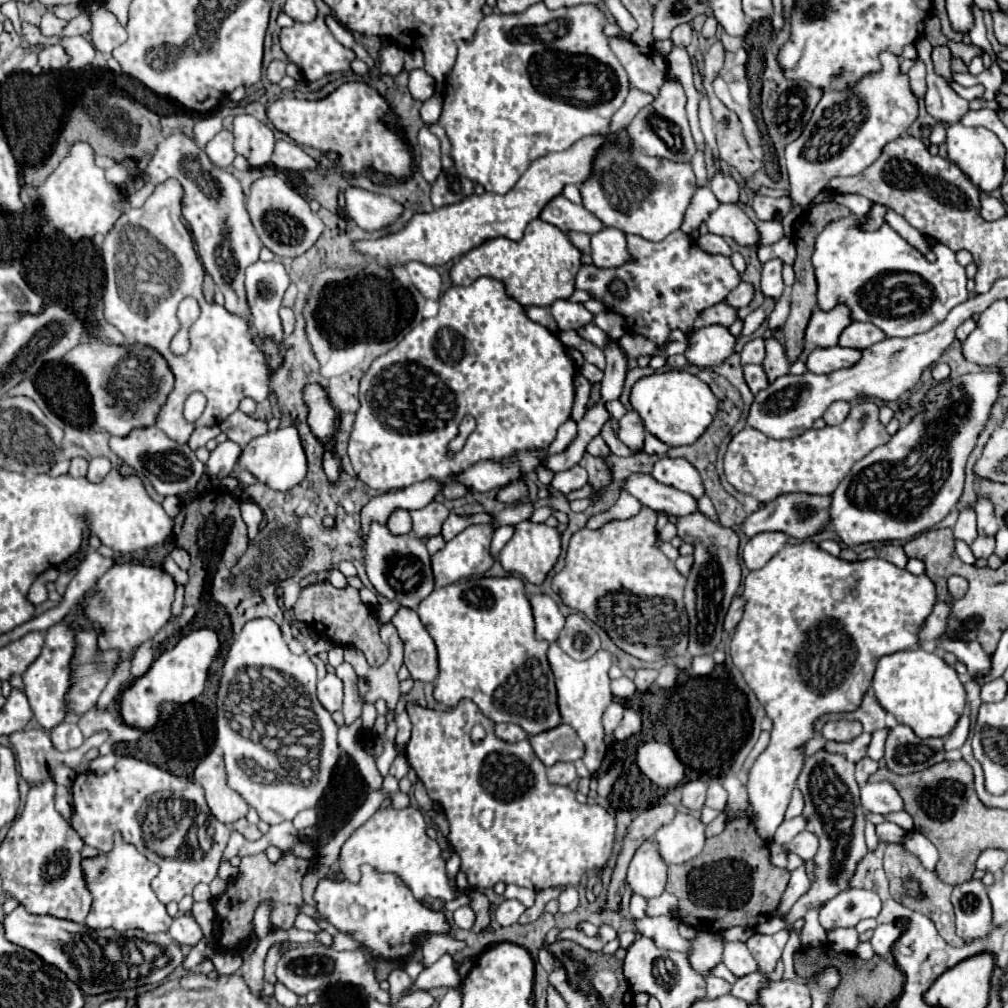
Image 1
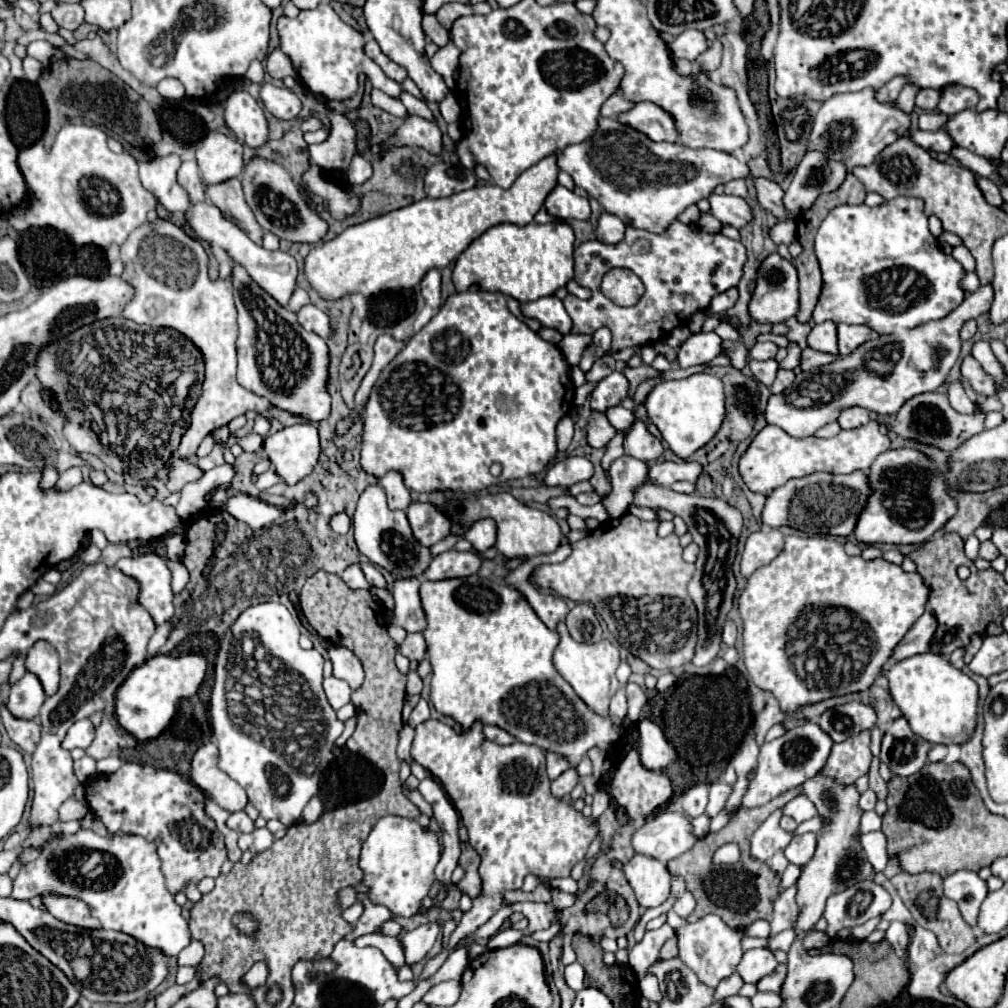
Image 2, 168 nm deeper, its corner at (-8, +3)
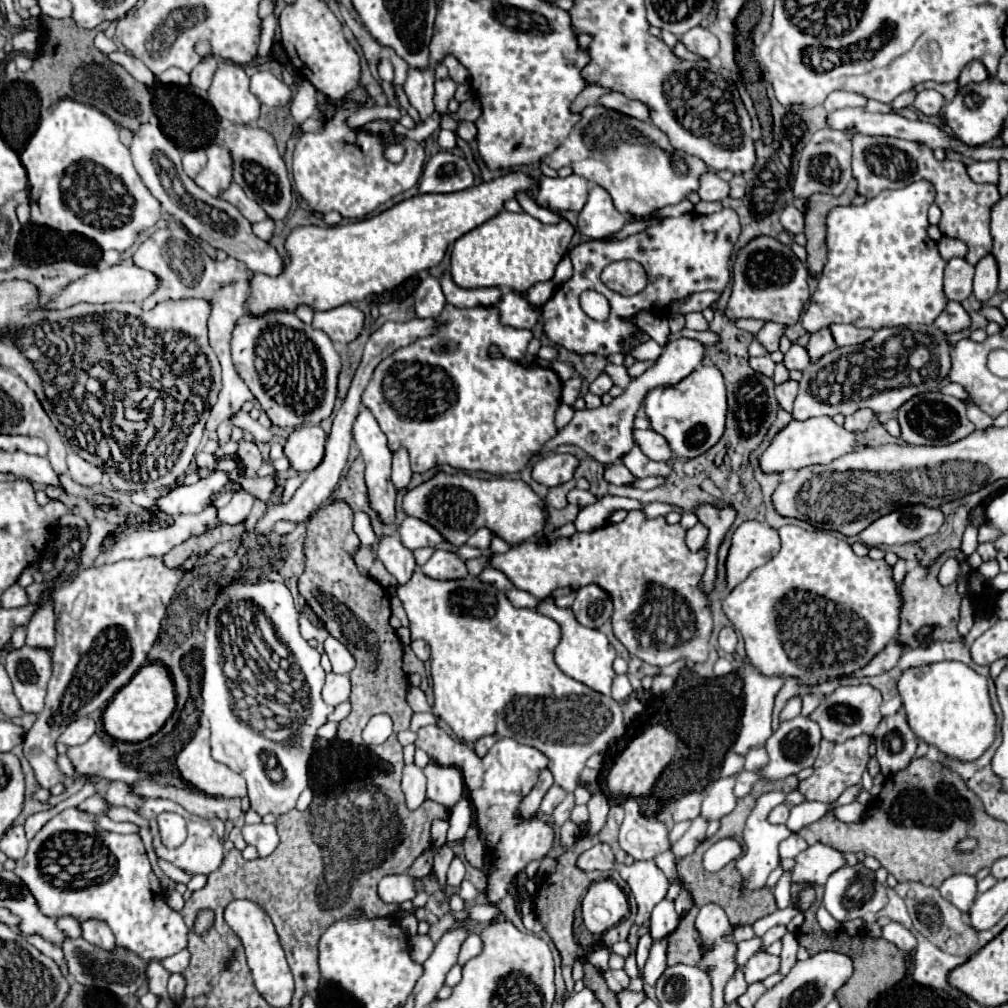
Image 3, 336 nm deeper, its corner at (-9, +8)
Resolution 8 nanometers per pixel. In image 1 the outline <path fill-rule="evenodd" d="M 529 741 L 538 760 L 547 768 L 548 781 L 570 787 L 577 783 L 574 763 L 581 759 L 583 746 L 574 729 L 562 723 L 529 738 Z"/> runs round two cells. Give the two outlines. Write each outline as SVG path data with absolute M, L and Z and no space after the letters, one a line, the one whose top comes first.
M562 723L550 731L529 738L533 751L546 768L560 762L576 762L582 757L583 746L577 733Z
M560 762L547 768L547 780L554 785L573 787L577 783L578 776L574 762Z

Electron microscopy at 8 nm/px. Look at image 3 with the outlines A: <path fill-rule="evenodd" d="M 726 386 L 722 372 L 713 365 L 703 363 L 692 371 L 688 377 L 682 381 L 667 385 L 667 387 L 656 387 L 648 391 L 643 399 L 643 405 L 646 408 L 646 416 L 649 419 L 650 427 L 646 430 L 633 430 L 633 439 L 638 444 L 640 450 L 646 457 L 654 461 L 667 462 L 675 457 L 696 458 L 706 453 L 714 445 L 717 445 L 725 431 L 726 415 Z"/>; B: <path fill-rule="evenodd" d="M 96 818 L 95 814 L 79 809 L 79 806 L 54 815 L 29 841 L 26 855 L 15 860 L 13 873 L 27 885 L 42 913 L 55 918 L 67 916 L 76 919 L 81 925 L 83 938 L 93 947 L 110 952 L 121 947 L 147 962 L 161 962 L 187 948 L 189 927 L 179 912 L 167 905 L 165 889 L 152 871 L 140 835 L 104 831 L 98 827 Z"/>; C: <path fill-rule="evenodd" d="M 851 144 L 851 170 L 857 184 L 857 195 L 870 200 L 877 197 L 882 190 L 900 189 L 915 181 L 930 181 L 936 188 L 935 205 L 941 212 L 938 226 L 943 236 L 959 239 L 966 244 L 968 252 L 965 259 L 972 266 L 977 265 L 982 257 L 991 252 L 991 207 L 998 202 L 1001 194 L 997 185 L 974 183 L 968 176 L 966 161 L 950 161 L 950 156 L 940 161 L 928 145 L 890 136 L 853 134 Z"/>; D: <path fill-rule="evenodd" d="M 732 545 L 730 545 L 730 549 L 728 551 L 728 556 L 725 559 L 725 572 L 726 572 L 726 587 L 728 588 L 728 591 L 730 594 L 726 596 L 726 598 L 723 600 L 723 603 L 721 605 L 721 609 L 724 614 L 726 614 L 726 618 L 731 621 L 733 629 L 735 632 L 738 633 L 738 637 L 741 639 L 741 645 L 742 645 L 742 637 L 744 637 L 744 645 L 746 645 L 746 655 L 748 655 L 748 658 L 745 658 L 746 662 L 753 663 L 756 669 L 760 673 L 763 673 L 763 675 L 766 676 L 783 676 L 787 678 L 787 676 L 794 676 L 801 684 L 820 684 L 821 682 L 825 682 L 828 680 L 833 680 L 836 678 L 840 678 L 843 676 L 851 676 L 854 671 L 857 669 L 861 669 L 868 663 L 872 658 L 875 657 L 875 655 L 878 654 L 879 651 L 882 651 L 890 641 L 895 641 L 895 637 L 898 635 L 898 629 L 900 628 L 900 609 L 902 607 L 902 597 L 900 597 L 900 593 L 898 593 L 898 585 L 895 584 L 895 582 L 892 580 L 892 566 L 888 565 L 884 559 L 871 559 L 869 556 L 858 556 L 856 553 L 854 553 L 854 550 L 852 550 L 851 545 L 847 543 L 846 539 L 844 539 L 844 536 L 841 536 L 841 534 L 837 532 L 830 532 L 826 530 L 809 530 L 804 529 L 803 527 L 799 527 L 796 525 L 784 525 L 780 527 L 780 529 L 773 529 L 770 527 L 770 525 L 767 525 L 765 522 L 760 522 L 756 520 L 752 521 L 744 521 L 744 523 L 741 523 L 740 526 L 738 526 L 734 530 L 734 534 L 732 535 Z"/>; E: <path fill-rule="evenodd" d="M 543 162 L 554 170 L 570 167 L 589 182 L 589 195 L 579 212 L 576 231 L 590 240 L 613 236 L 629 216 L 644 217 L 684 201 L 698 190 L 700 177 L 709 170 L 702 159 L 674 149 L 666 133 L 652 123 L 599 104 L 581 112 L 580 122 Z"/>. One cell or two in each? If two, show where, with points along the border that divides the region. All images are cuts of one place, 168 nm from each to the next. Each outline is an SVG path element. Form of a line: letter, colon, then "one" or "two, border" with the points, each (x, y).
A: two, border (651, 427), (667, 442), (675, 455)
B: two, border (79, 923), (87, 918), (101, 920), (110, 929), (117, 946)
C: one
D: two, border (777, 530), (777, 552), (765, 563), (756, 566), (731, 592)
E: two, border (590, 185), (593, 183), (599, 184), (609, 195), (613, 204), (627, 217)

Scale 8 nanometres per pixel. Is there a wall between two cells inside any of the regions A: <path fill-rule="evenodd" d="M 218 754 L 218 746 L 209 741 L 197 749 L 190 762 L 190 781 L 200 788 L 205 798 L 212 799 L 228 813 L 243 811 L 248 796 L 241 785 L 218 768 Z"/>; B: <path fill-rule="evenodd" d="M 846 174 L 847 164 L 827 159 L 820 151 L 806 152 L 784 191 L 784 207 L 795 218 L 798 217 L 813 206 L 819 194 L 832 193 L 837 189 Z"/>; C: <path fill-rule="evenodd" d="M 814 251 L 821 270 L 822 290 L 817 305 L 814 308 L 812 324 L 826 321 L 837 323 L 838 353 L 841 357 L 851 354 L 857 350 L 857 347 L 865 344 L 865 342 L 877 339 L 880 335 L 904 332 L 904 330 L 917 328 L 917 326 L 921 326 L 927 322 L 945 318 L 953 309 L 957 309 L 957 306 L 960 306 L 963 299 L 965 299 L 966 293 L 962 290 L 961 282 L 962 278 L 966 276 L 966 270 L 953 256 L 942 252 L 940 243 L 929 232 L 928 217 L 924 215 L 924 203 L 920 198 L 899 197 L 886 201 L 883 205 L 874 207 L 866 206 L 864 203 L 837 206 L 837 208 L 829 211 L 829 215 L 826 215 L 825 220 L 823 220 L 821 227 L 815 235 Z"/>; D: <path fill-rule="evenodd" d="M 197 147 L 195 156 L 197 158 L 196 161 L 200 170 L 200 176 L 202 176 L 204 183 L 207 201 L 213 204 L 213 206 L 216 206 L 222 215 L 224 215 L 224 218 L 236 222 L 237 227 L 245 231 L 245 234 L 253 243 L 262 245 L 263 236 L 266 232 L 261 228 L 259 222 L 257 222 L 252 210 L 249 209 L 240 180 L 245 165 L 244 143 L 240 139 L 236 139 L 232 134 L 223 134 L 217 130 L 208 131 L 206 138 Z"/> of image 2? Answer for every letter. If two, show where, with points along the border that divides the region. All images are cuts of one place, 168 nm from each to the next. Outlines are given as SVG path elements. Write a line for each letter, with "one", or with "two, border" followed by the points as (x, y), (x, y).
A: one
B: one
C: two, border (837, 325), (840, 322), (864, 324), (872, 328), (879, 335)
D: two, border (239, 178), (230, 177), (227, 180), (212, 184), (204, 183)

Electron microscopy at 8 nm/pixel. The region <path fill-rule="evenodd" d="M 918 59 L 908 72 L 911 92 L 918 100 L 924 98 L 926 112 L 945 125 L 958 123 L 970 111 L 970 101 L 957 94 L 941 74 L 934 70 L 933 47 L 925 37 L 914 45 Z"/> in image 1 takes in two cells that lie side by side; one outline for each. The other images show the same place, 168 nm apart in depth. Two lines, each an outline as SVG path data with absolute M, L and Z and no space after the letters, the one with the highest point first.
M920 37L914 45L918 58L926 67L927 91L924 95L926 112L936 121L945 125L958 123L970 111L970 101L957 94L941 74L934 70L933 47L925 37Z
M919 58L915 61L911 70L909 70L908 77L911 92L914 93L914 96L918 97L918 100L924 98L927 91L926 67Z

